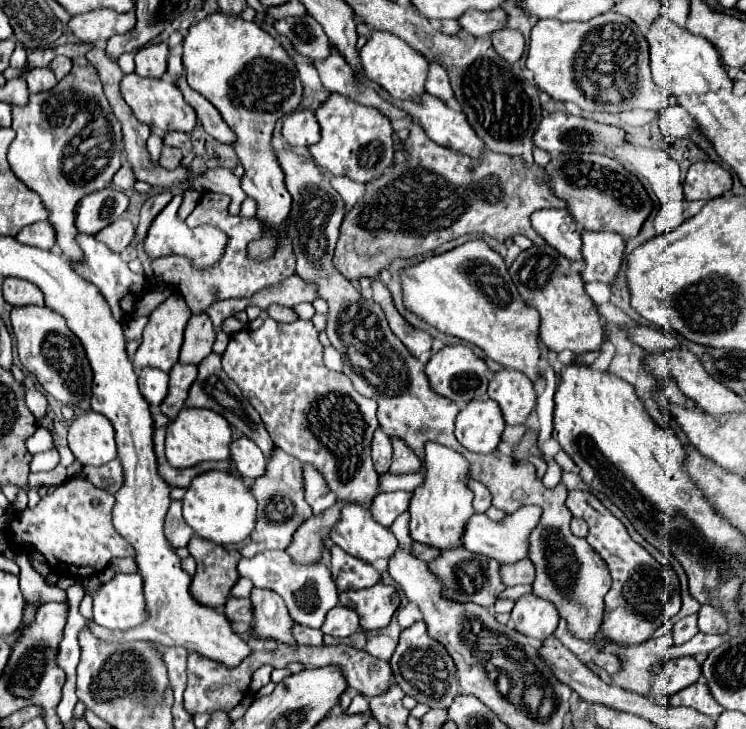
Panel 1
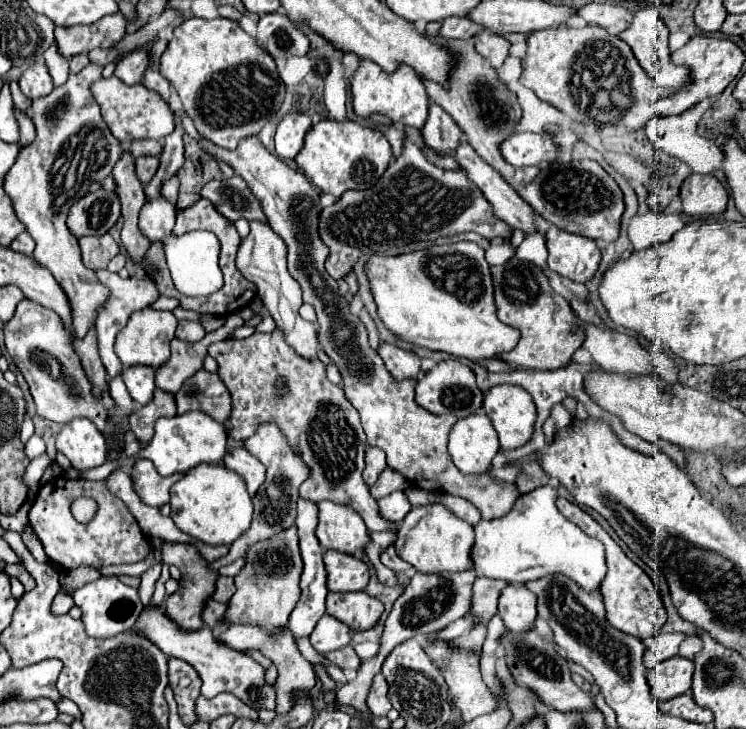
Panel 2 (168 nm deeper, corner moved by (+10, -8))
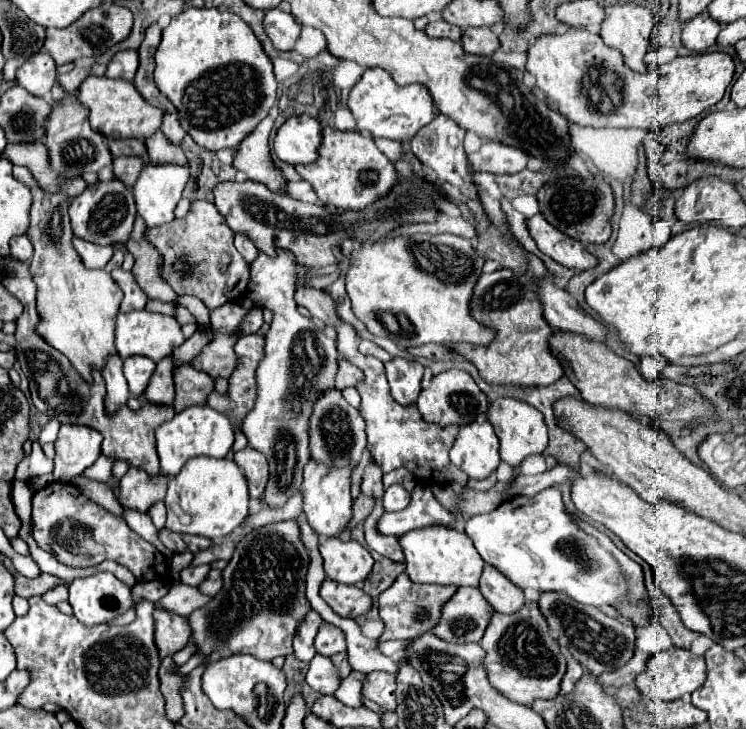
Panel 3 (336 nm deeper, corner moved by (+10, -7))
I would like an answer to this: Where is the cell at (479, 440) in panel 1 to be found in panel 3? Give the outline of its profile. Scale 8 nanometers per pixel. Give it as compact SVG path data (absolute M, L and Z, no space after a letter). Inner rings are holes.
M470 422L462 426L450 450L450 460L472 480L488 478L500 464L498 436L492 424Z

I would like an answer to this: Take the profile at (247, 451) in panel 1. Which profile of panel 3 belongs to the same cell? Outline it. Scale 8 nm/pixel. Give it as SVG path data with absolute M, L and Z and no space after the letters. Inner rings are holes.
M244 448L234 454L234 462L240 466L248 480L248 490L250 498L260 498L266 482L268 482L268 462L266 456L256 452L254 448Z

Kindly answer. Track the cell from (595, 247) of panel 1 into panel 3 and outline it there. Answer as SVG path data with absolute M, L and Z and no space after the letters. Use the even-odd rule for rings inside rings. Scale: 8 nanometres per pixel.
M538 212L532 218L526 220L528 224L528 232L530 236L536 240L538 248L550 256L552 260L556 260L558 264L572 268L576 272L582 272L586 268L596 266L596 258L592 254L586 252L586 248L574 240L568 238L566 234L562 234L560 230L556 230L552 224L548 224L544 220L544 216Z

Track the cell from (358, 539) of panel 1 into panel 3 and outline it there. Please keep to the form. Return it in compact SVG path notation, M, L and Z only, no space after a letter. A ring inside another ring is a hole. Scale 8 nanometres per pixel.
M310 460L304 466L304 480L300 486L302 500L304 500L304 514L306 514L308 524L316 530L318 536L326 536L326 538L338 536L350 522L350 516L352 516L350 472L352 472L350 466L334 468L334 466L314 462L314 460Z

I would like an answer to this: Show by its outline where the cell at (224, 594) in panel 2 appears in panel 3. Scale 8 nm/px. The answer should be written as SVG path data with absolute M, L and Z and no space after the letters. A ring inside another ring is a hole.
M210 570L206 580L202 584L198 584L198 590L202 590L202 594L206 594L206 596L218 594L220 588L222 588L222 574L220 574L220 570Z

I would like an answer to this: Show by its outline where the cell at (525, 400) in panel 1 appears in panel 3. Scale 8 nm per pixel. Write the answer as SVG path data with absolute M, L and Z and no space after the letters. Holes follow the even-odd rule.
M498 398L490 404L488 418L496 430L496 436L500 438L500 456L512 468L518 468L524 462L524 458L532 454L542 454L544 448L548 446L548 432L546 432L544 418L534 406L526 402L520 402L514 398Z

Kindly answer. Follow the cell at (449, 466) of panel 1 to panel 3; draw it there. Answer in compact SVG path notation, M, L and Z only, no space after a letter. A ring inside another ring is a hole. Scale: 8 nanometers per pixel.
M426 526L420 530L412 530L400 536L400 544L404 550L406 574L416 584L442 584L442 586L478 586L484 560L476 552L472 540L452 528L444 526Z

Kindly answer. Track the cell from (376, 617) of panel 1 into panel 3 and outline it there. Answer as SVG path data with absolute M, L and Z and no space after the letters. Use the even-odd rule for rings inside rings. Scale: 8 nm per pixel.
M330 578L322 582L320 596L338 616L344 616L344 618L360 618L372 606L370 596L358 586L338 584Z

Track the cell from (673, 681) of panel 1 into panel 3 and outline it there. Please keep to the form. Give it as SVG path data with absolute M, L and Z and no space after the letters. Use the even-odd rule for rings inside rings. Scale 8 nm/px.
M670 648L664 652L654 654L646 662L646 670L636 676L636 686L640 694L648 700L678 700L692 694L702 682L706 680L706 662L702 656L694 656L690 650L684 648Z

